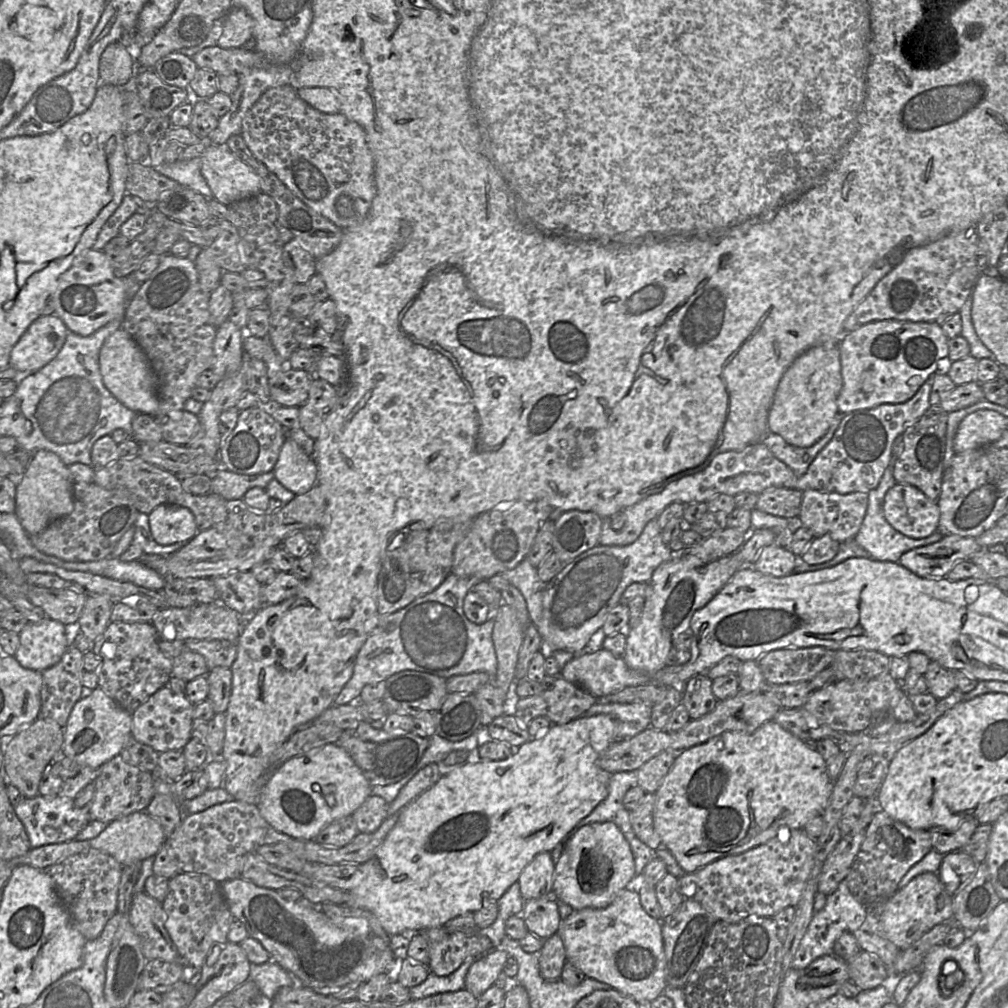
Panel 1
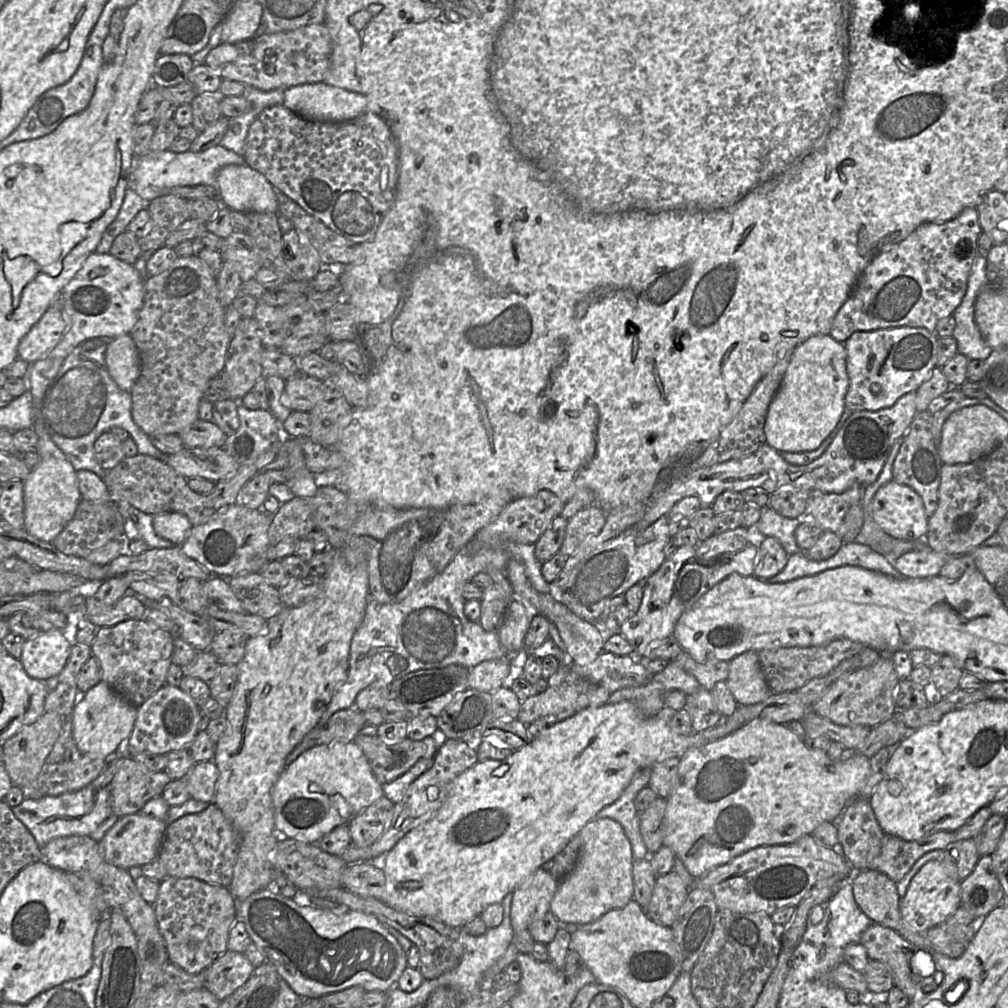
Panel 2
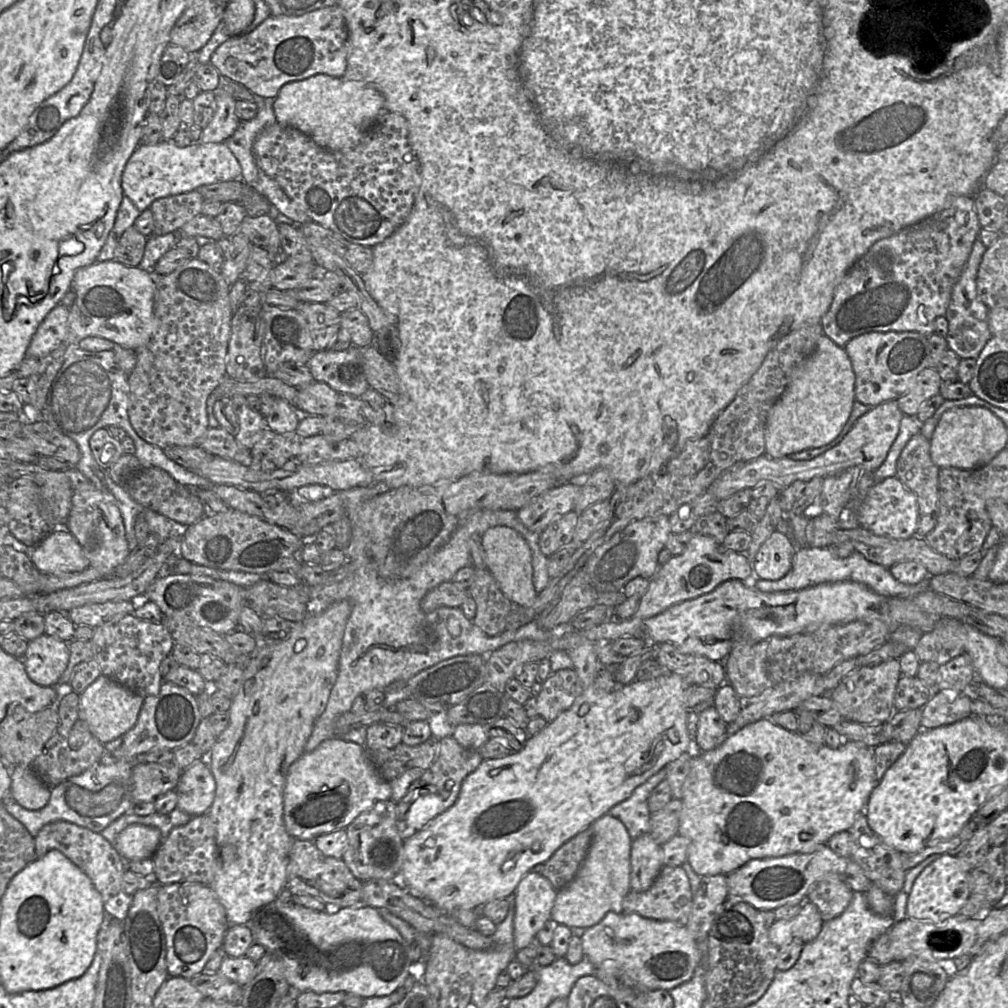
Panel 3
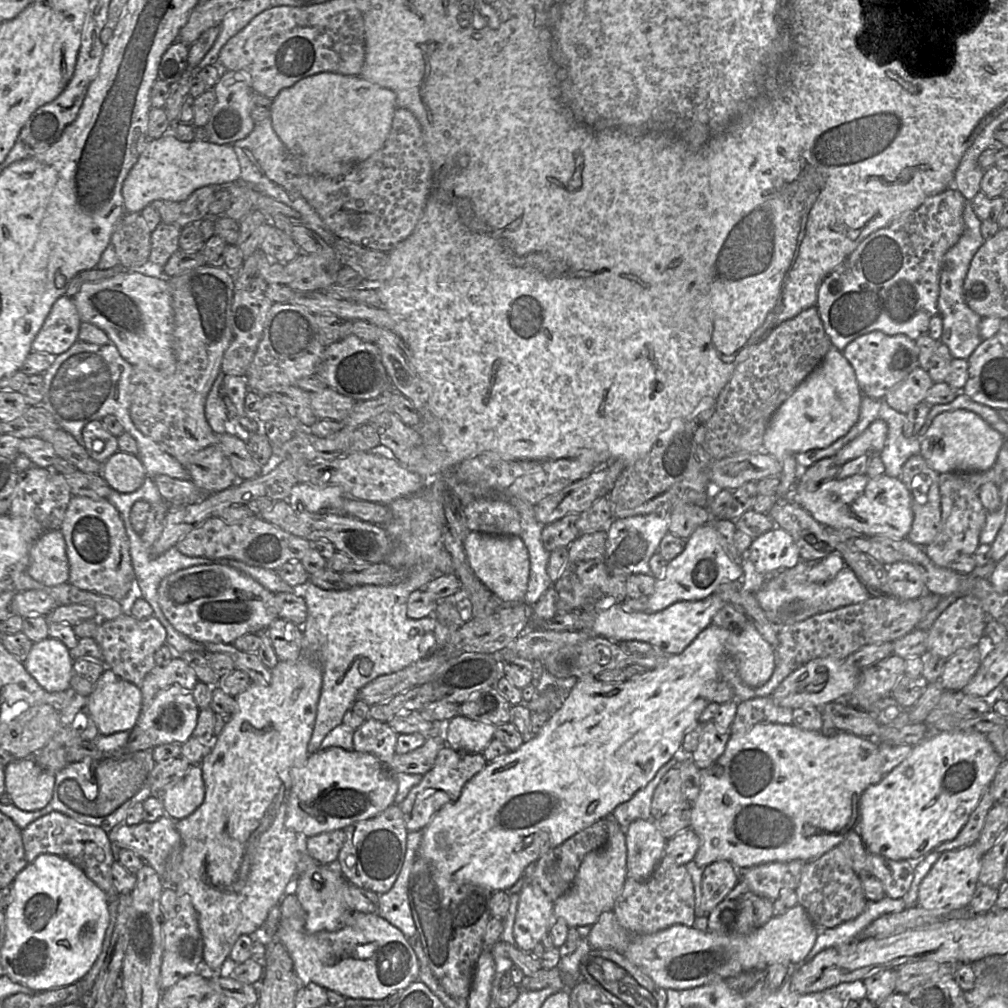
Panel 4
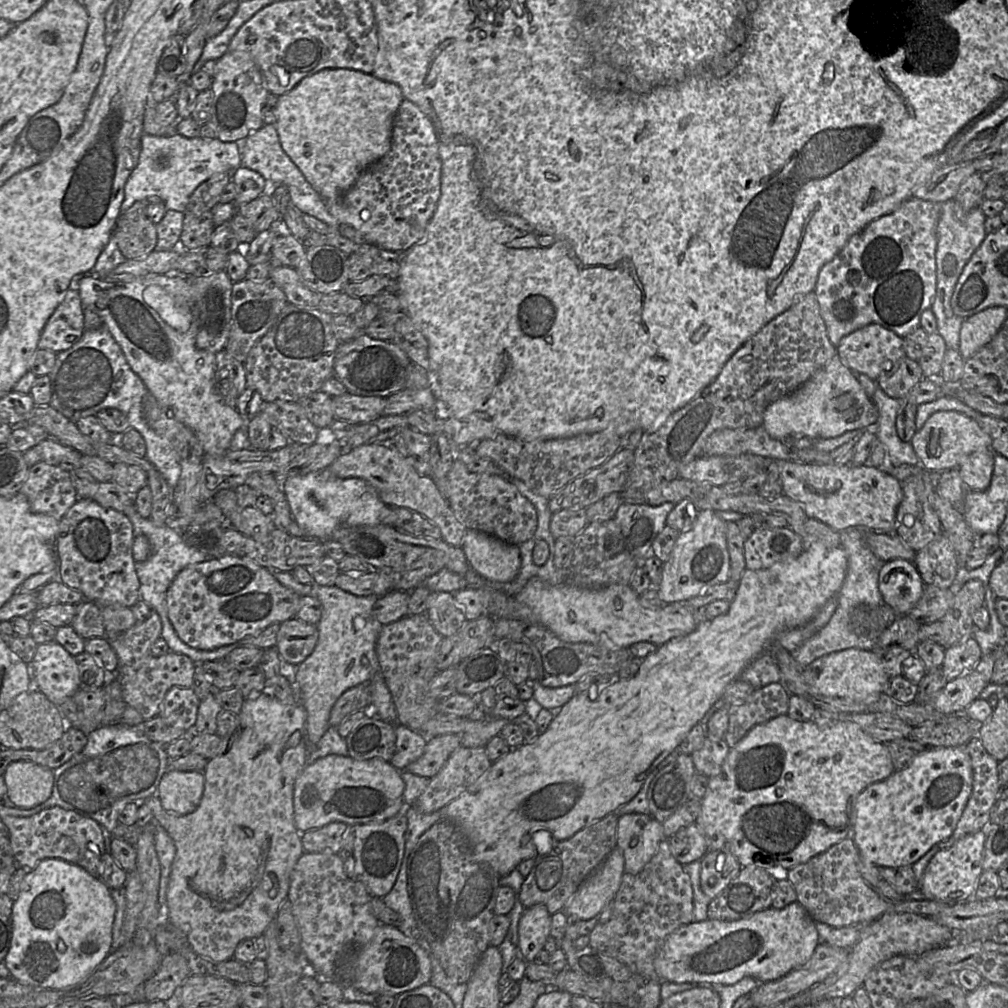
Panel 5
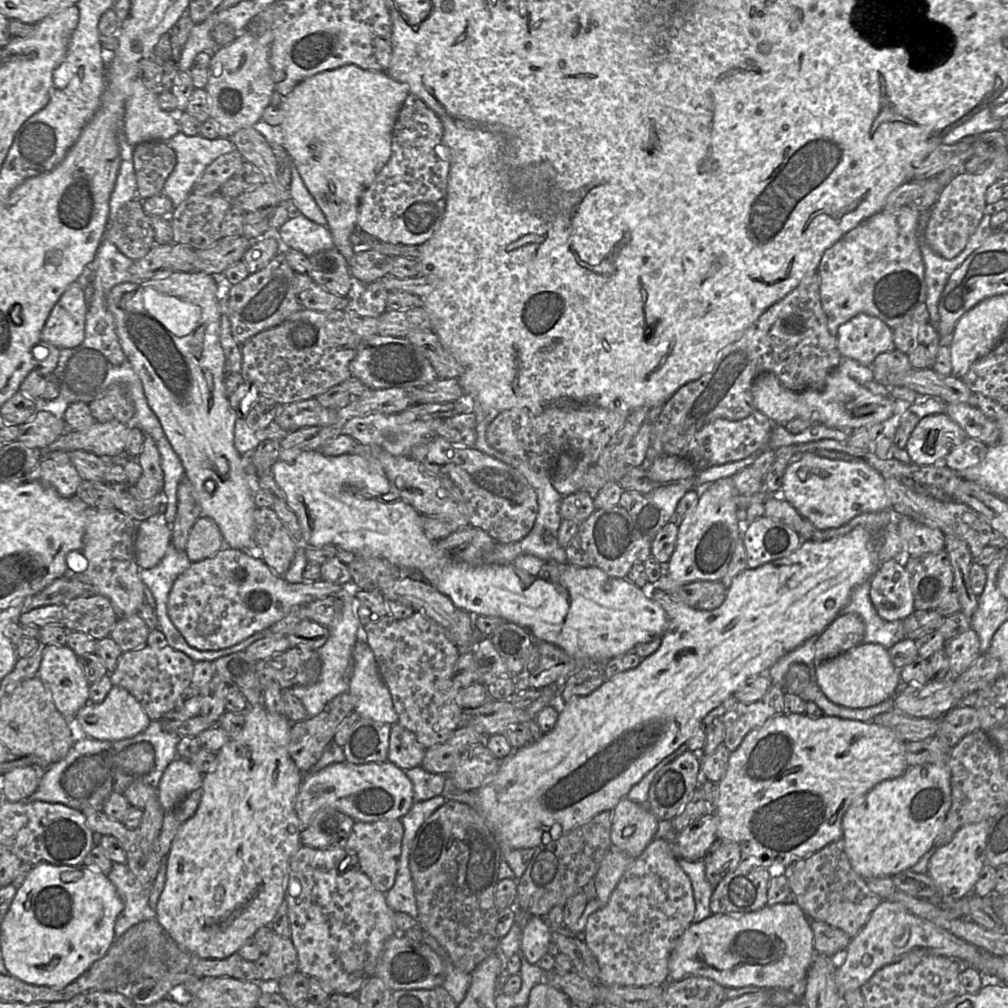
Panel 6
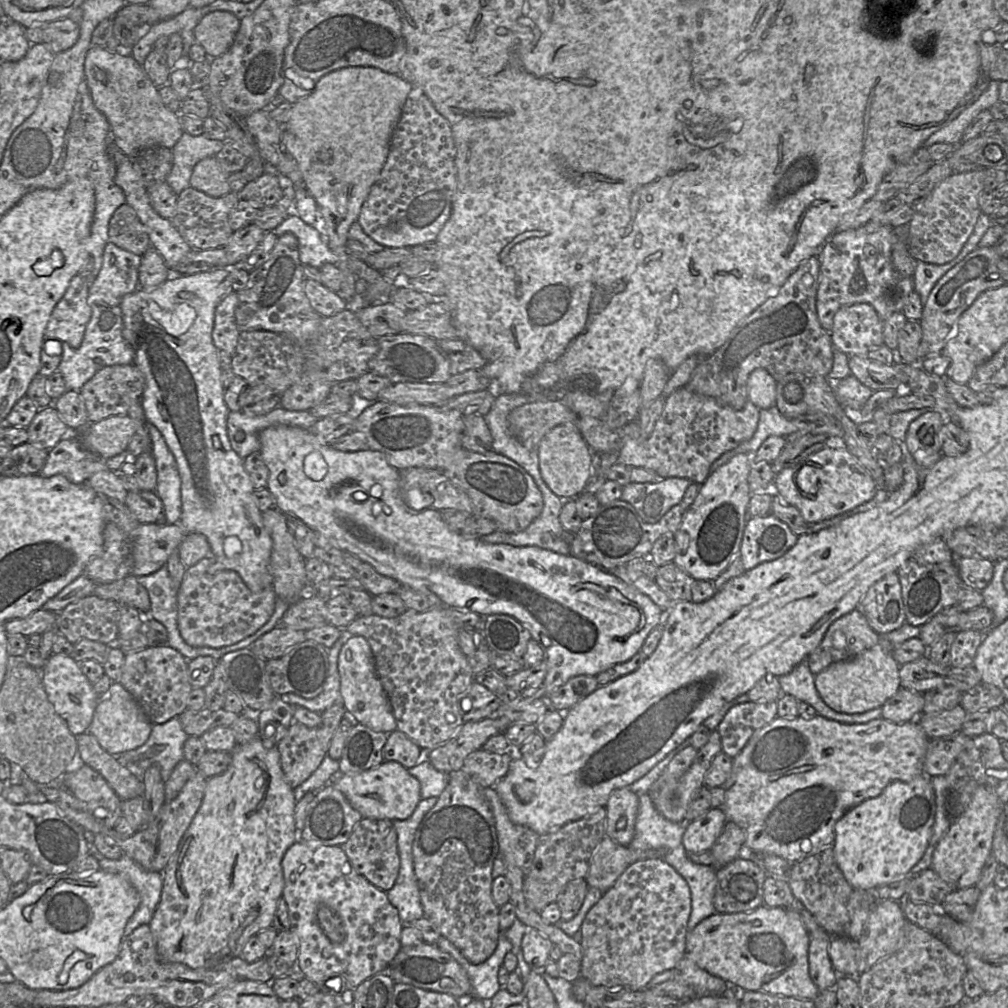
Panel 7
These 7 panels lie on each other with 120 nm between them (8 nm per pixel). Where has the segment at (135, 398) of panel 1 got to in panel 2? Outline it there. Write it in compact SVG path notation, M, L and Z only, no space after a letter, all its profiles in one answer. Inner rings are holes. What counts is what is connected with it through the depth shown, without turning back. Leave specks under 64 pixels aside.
M129 334L116 337L107 344L105 361L113 381L130 392L140 374L140 356Z

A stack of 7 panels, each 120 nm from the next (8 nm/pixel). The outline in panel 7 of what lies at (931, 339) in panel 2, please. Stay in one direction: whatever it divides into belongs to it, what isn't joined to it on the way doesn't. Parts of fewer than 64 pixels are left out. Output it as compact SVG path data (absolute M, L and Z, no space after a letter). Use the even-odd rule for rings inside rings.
M858 303L841 307L833 317L833 328L830 332L835 348L848 356L867 357L868 353L884 344L883 321L873 306Z

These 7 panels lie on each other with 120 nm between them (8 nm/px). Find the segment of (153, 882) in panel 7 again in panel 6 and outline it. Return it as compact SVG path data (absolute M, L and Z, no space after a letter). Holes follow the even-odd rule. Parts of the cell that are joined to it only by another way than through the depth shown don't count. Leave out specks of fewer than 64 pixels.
M113 863L108 878L115 886L124 904L124 908L118 915L114 927L115 938L118 939L134 925L151 915L149 912L150 890L146 890L141 886L126 863Z

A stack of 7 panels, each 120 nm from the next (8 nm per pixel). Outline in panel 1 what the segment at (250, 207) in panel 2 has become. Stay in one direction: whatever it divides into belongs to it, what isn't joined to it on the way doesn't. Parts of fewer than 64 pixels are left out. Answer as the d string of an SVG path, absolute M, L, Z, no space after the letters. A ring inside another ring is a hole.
M211 144L206 148L201 155L201 173L214 198L227 206L262 192L259 176L226 145Z

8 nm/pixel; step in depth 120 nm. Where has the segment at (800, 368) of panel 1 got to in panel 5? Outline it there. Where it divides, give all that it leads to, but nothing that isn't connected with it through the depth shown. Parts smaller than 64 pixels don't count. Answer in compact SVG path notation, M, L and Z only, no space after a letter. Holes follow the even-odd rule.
M836 356L795 391L770 403L764 411L763 426L771 437L781 441L797 433L809 438L833 438L847 431L873 429L877 419L872 398Z

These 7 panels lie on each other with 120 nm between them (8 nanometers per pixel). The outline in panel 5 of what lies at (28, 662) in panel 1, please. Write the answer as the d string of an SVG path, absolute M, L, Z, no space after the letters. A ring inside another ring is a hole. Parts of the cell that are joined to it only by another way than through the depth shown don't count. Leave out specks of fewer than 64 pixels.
M56 641L38 644L32 661L28 664L33 687L42 692L52 703L59 706L67 699L72 699L80 689L80 677L75 657Z

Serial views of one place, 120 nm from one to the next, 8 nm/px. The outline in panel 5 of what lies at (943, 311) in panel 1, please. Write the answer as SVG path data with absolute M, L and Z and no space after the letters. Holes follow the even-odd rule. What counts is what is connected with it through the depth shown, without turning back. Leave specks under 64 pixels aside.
M908 198L901 202L891 211L874 219L861 231L852 236L843 249L827 264L825 264L818 275L814 292L820 306L820 313L826 325L826 331L831 343L837 348L841 339L869 324L879 324L900 337L905 337L917 327L920 327L921 314L931 308L936 294L936 261L935 253L937 247L937 225L940 218L940 204L917 198Z

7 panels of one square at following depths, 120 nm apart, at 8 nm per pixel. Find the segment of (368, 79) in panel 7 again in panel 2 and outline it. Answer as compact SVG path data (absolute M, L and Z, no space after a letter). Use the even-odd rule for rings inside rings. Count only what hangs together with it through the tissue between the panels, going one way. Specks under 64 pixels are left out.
M324 82L305 83L284 90L283 106L315 121L342 122L366 111L364 95Z

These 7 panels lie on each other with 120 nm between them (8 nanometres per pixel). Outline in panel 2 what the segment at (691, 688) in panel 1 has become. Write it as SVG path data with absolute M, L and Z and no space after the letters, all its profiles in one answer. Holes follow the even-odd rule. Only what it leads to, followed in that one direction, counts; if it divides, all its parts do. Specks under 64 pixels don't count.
M703 687L696 693L687 695L685 708L691 715L694 732L713 728L724 719L715 706L711 691Z

